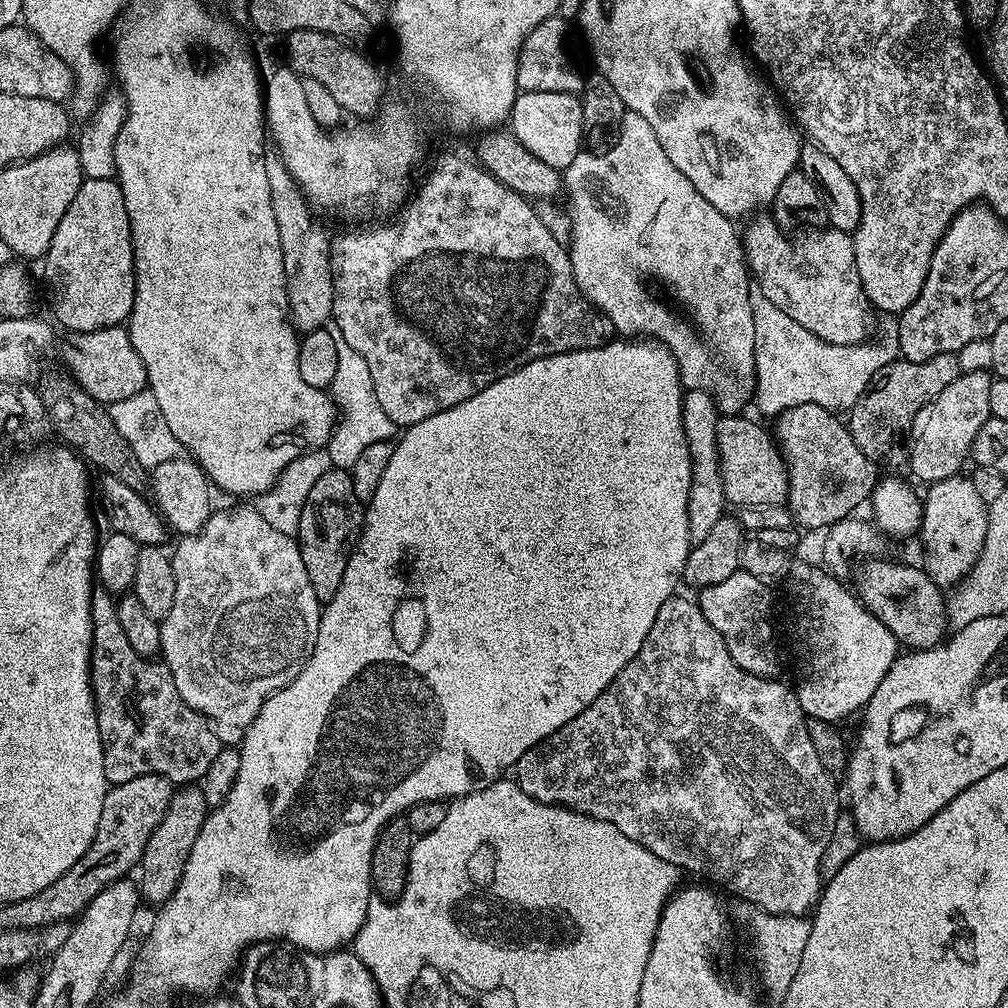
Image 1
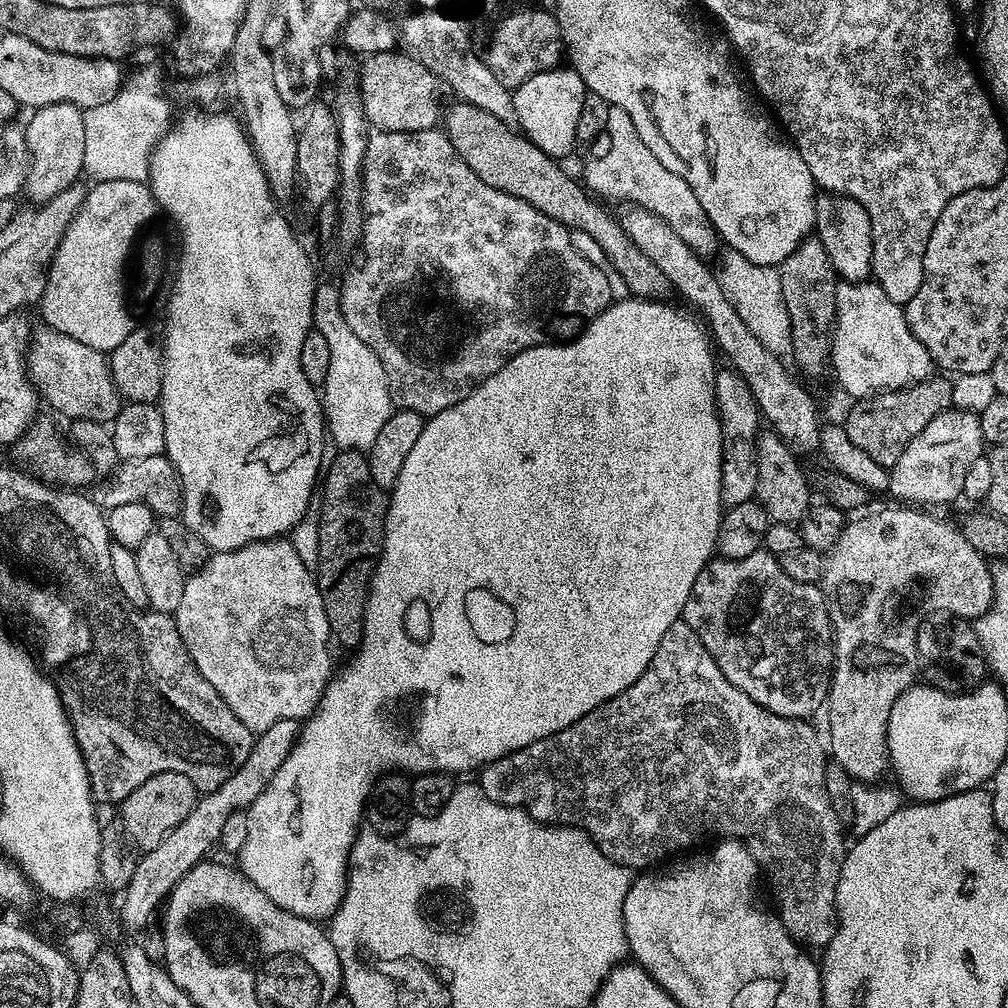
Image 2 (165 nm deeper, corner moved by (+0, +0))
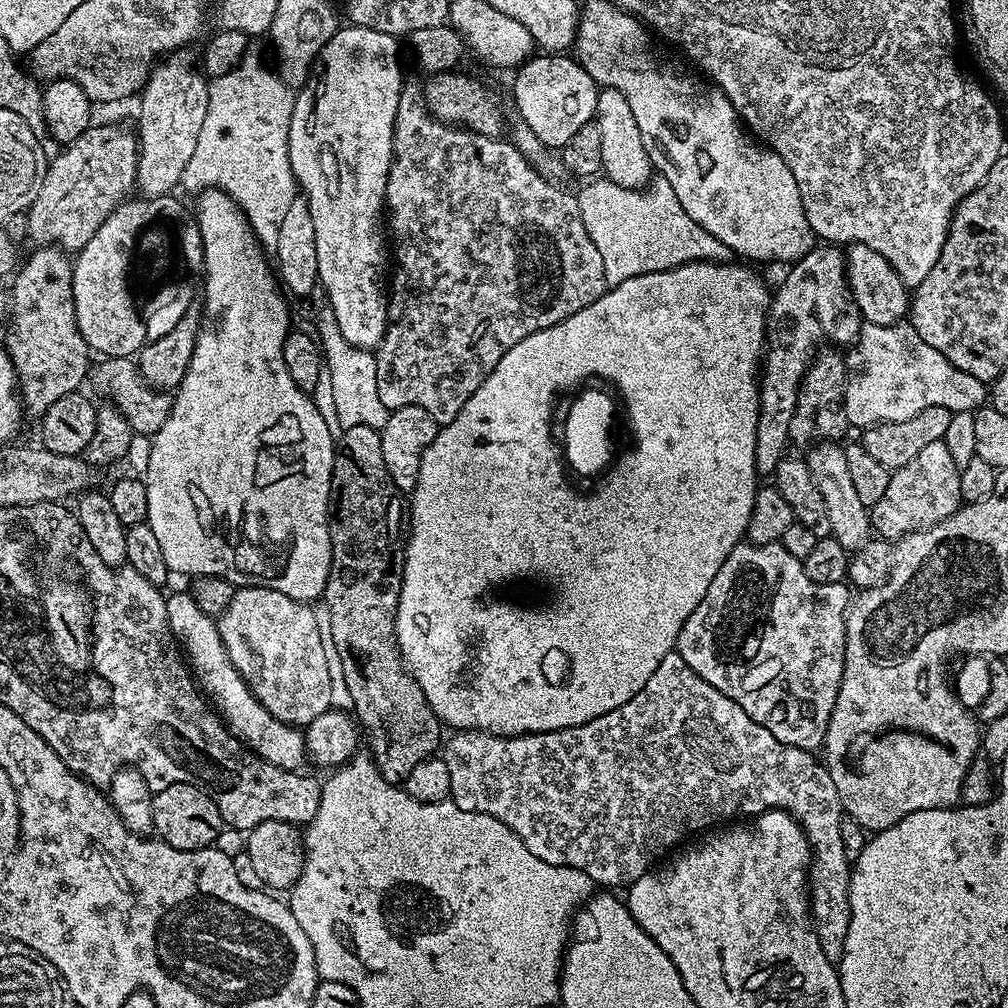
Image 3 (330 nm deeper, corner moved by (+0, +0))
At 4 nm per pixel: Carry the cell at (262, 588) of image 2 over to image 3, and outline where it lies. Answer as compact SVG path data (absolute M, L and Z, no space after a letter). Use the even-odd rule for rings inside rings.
M240 586L233 591L229 605L218 617L220 637L226 646L226 654L232 665L240 671L240 677L248 683L248 689L258 698L258 702L262 702L262 706L266 706L266 710L270 710L270 714L274 714L274 718L293 726L307 726L314 722L314 718L318 718L318 714L333 707L334 668L330 663L330 652L322 635L321 621L319 624L315 614L308 608L311 607L307 603L290 598L273 588Z

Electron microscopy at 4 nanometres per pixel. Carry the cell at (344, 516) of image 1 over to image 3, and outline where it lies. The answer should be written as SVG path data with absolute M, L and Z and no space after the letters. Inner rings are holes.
M351 426L350 429L344 429L335 450L332 499L328 505L332 561L322 597L322 604L328 607L326 632L334 649L339 679L340 676L344 679L344 688L348 691L349 698L356 703L354 716L366 737L367 751L382 778L389 784L399 785L408 777L410 770L418 766L418 762L437 755L442 748L442 722L427 704L426 694L422 694L422 688L418 686L416 679L409 674L396 641L396 615L404 577L405 541L402 537L406 532L406 500L396 489L386 470L377 429L370 426Z

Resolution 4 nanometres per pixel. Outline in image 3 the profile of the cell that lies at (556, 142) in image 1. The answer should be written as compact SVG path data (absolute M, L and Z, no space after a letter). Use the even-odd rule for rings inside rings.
M536 54L515 69L516 81L512 84L512 96L516 99L519 119L547 148L559 150L581 126L593 123L596 115L598 86L579 60L568 54Z

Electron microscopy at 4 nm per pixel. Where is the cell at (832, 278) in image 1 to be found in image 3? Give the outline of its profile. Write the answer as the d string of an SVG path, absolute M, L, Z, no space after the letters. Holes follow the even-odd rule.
M910 322L876 326L865 323L860 329L860 336L846 356L846 414L849 425L853 429L872 428L875 424L886 422L906 422L906 418L914 418L914 414L922 414L926 406L946 406L951 412L973 411L985 403L985 381L974 378L974 374L966 374L966 370L958 370L945 356L938 354L934 346L926 346L922 338L914 330Z

